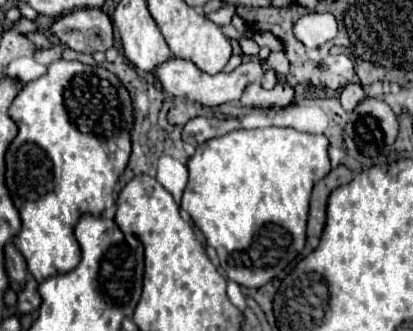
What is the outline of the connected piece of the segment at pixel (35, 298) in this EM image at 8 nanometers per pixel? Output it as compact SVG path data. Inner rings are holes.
M29 275L25 289L19 293L19 299L17 299L17 307L19 307L21 313L31 313L31 311L39 309L41 295L39 295L37 287L39 287L39 283Z

